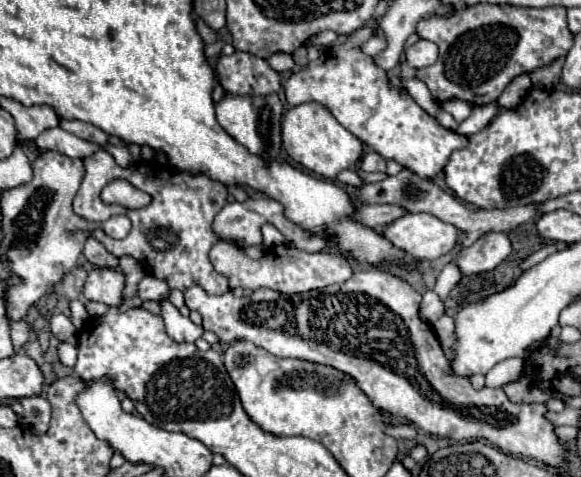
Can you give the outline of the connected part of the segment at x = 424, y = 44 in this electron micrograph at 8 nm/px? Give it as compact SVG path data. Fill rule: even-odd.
M420 40L406 48L406 62L412 68L426 68L438 60L438 46L430 40Z

